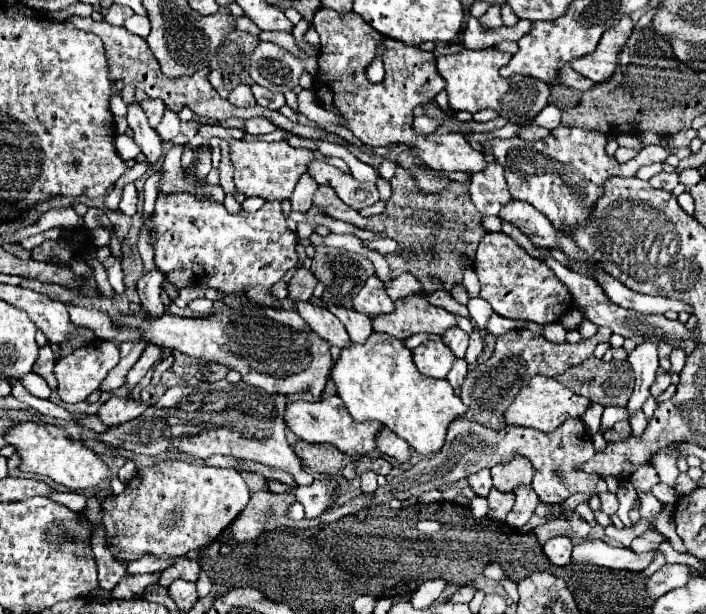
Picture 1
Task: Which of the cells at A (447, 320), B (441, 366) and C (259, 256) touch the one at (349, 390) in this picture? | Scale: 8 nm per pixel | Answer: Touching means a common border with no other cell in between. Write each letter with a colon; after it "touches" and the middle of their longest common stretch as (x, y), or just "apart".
A: touches (388, 336)
B: touches (422, 373)
C: apart

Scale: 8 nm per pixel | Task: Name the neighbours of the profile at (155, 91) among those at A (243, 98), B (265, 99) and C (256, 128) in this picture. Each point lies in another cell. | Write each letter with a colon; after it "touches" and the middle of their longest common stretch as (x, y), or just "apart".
A: touches (239, 106)
B: touches (266, 108)
C: touches (264, 117)

